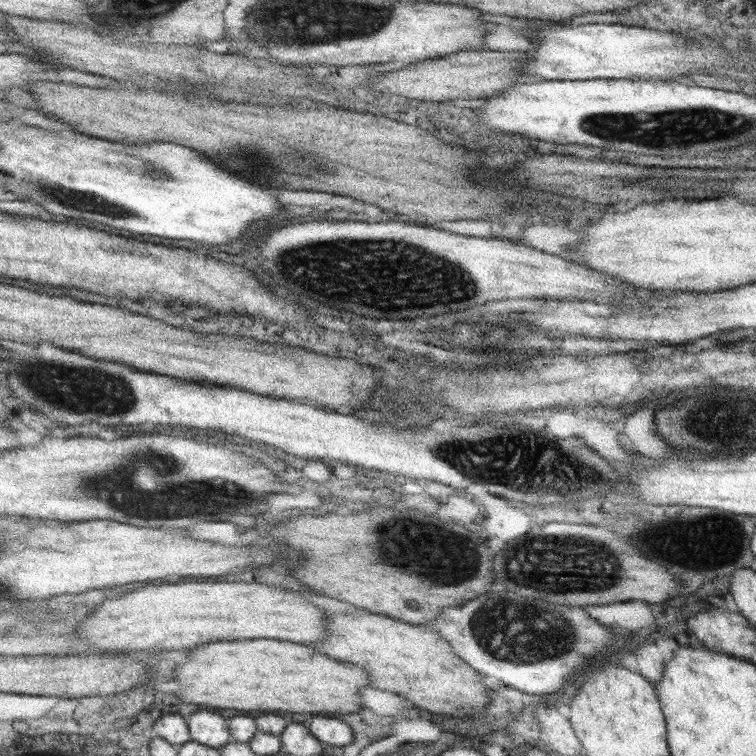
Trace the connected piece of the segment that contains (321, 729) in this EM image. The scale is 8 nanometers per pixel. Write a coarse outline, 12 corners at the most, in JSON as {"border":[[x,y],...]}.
{"border":[[317,715],[311,729],[326,746],[356,742],[341,715]]}

